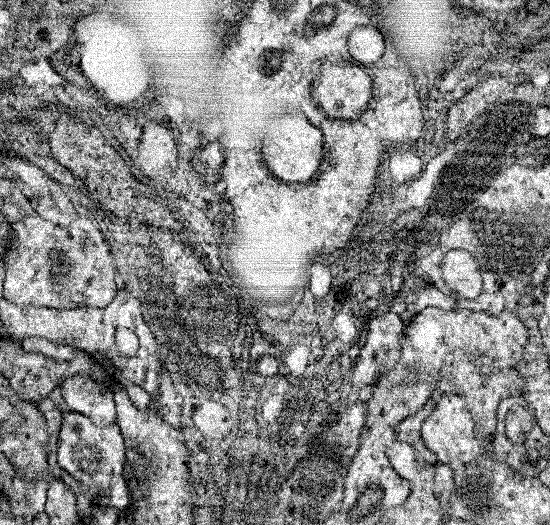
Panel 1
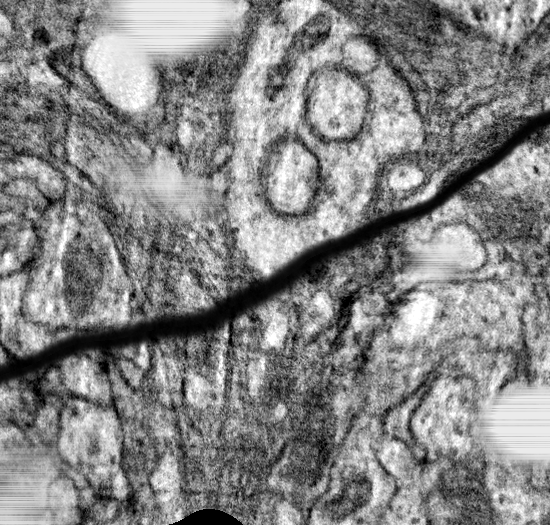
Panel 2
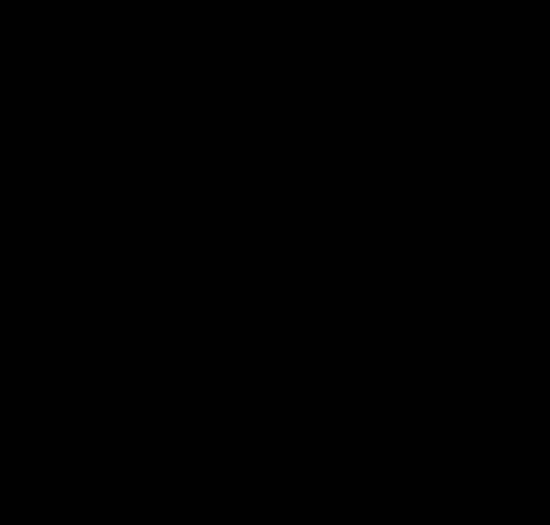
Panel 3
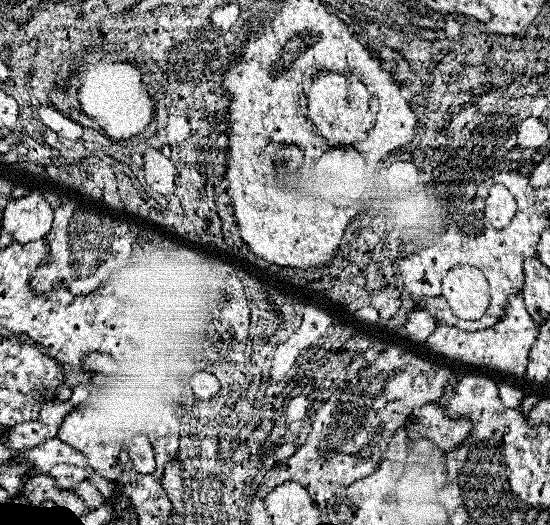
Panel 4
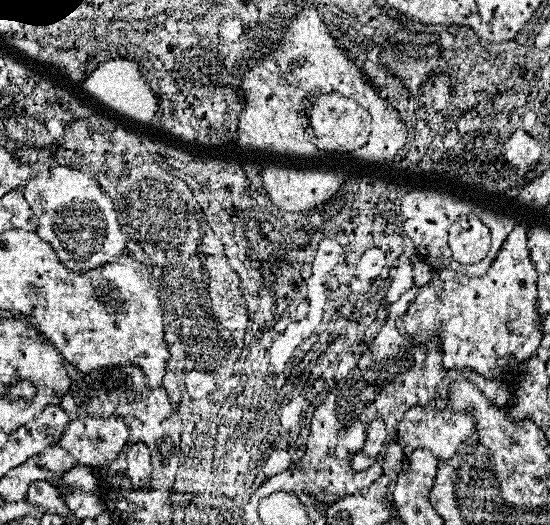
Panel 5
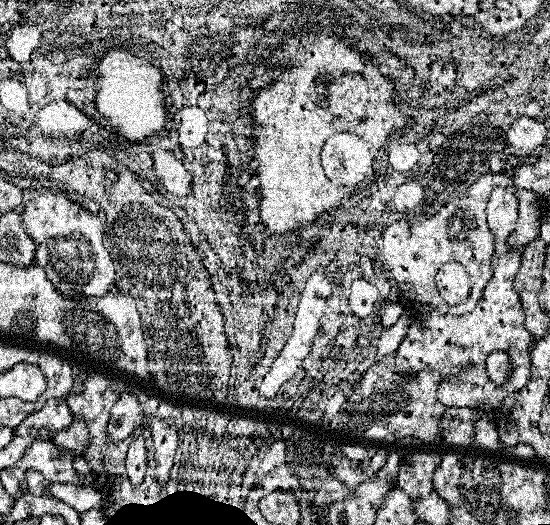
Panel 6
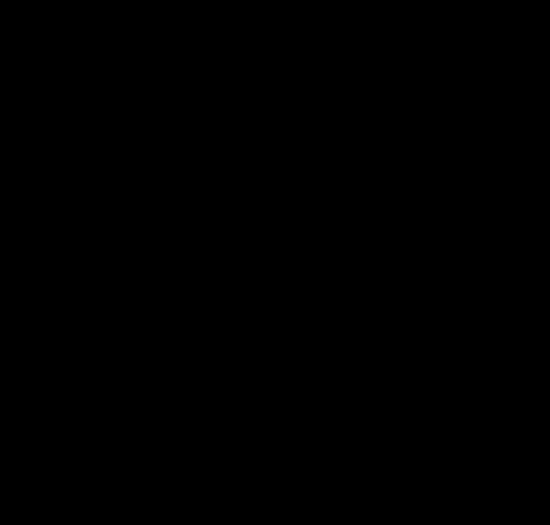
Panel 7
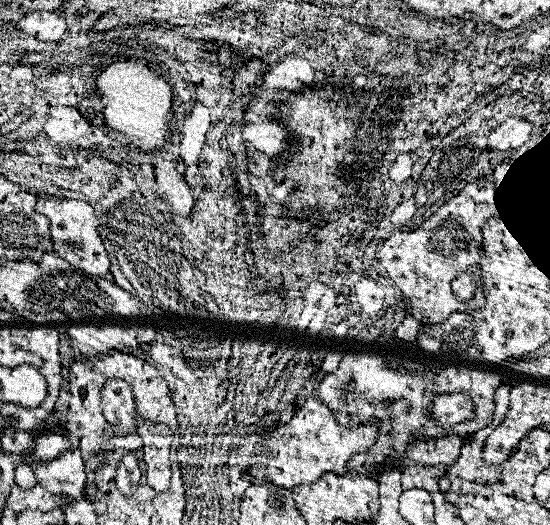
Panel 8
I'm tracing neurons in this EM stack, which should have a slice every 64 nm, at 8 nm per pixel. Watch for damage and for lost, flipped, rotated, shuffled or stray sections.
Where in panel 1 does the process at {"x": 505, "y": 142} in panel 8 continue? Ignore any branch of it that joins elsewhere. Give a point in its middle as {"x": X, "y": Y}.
{"x": 545, "y": 120}

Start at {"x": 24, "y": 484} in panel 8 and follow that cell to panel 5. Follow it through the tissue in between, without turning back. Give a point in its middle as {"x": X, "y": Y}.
{"x": 42, "y": 494}

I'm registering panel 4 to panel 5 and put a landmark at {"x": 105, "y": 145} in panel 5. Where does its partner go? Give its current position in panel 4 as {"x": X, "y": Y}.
{"x": 102, "y": 189}

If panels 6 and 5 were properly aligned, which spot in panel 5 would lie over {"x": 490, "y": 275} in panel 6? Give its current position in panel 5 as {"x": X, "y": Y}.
{"x": 506, "y": 228}

